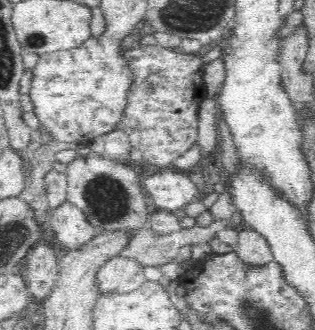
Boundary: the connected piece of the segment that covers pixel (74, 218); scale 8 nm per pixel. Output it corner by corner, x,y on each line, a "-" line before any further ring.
68,202
56,207
51,213
51,231
55,243
68,250
81,248
96,235
82,211

